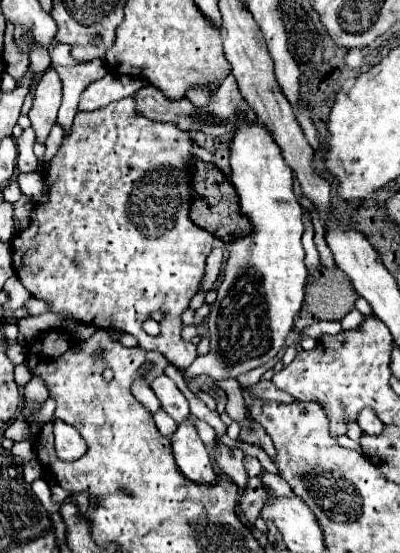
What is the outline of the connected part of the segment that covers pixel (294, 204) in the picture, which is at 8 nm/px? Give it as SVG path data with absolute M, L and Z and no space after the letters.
M243 116L237 118L237 130L231 140L231 182L239 196L239 208L243 208L245 216L251 216L251 226L255 232L245 236L243 240L229 240L229 256L225 260L223 282L217 288L217 300L211 306L211 314L207 326L211 330L211 352L207 356L199 356L191 368L185 370L185 376L201 376L209 374L213 380L235 378L243 372L249 372L267 360L273 360L277 352L283 348L289 332L293 330L295 314L301 310L305 300L305 252L301 246L303 210L293 194L293 172L281 156L281 148L275 144L273 136L259 122L247 124Z

